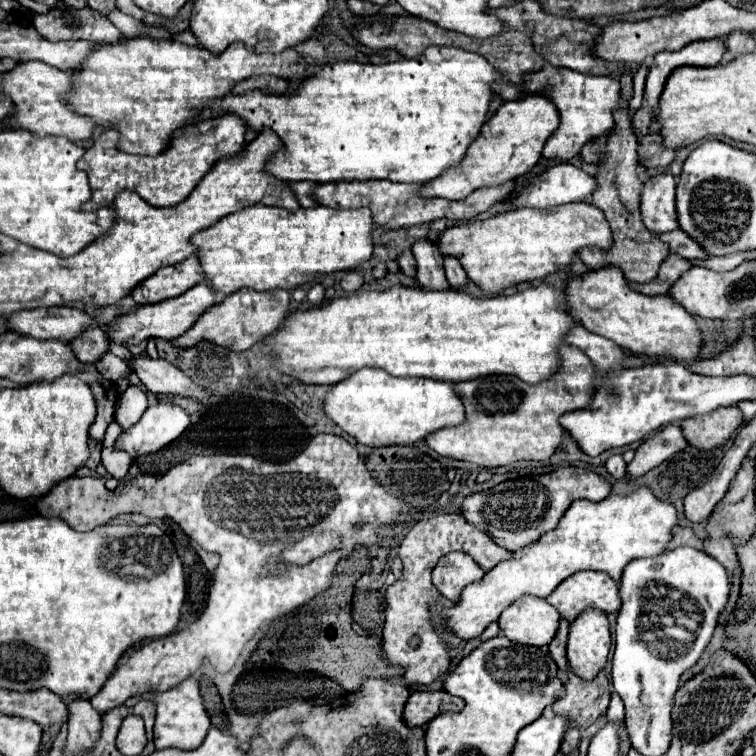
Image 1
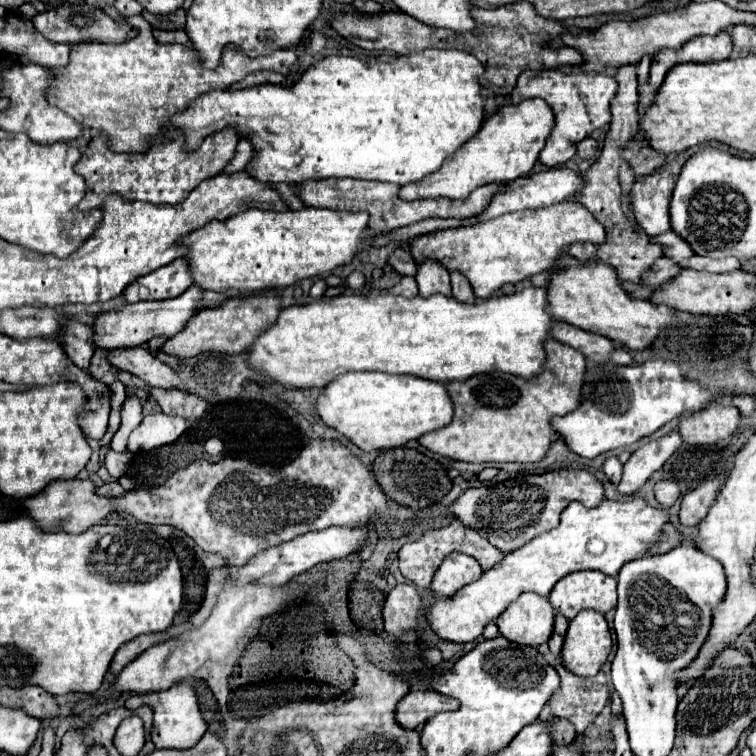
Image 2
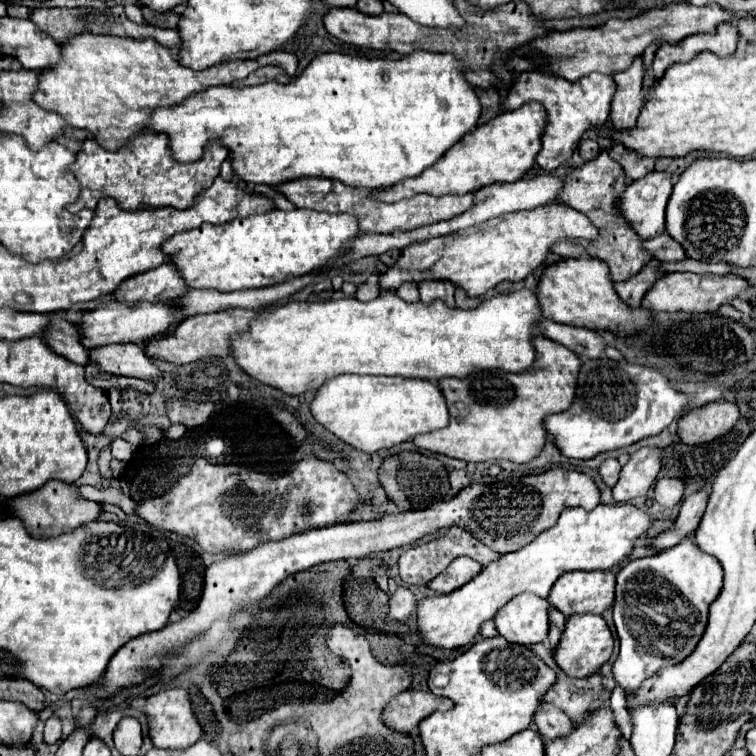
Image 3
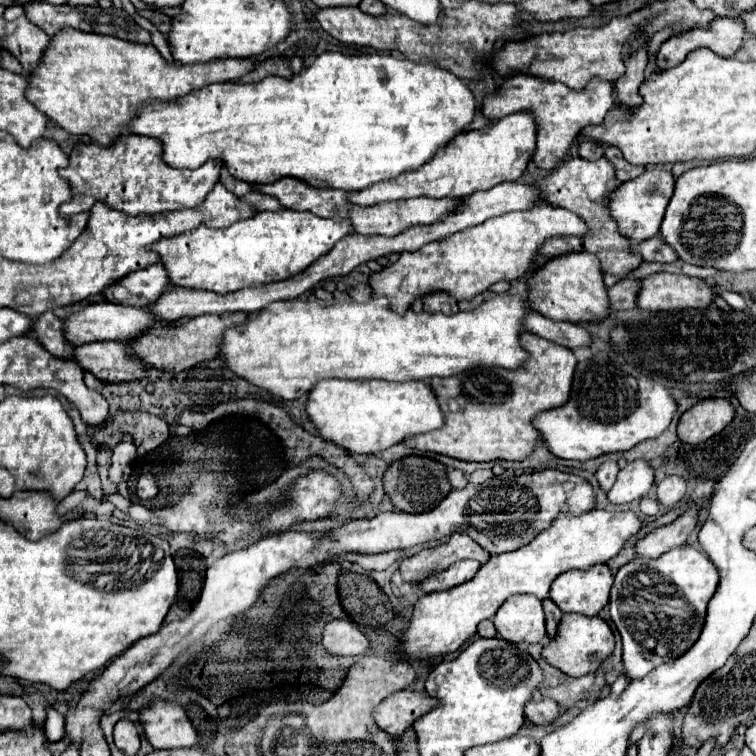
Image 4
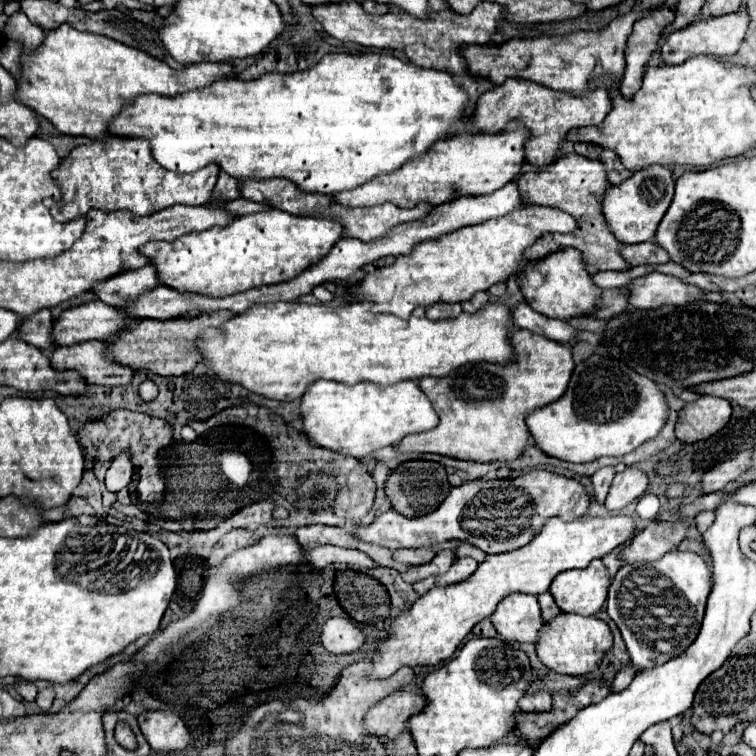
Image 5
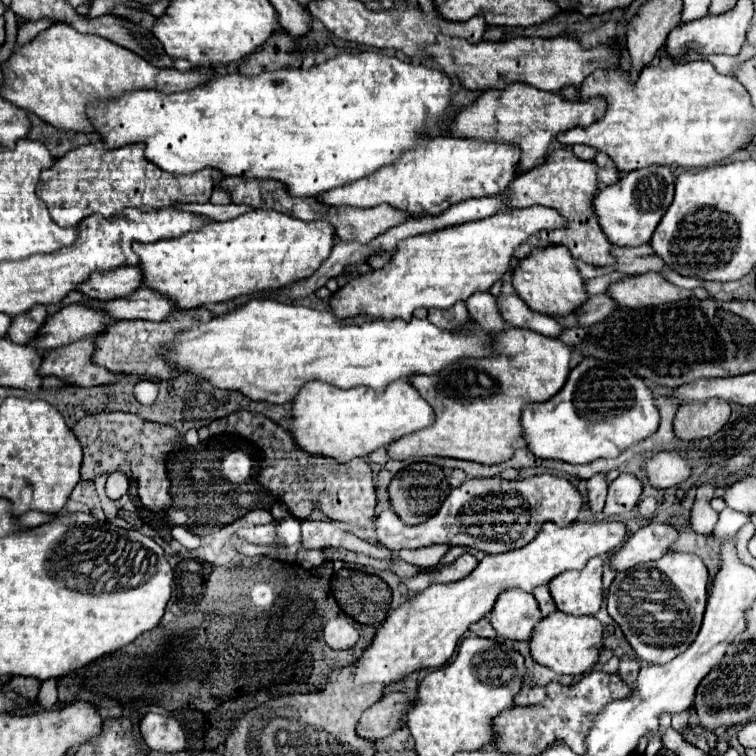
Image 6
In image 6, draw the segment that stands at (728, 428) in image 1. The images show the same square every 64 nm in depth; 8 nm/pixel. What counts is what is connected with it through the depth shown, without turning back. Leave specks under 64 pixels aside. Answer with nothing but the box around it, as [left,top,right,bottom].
[674,400,730,440]

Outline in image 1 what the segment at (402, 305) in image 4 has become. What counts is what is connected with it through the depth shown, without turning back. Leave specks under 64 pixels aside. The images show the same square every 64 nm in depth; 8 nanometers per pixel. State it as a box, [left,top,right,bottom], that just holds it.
[434,202,612,294]

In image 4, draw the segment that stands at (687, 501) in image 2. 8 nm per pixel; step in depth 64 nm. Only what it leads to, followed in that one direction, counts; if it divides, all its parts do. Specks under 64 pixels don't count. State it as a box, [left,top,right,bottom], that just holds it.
[634,508,698,558]

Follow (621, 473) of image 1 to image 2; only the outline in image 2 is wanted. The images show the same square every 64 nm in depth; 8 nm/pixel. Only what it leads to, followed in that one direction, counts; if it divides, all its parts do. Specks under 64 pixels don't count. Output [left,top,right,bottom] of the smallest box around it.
[602,456,622,484]

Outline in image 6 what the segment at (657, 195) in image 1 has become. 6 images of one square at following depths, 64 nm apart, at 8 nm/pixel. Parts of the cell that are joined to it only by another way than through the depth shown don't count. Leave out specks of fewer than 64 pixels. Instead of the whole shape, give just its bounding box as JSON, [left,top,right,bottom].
[592,166,674,246]

